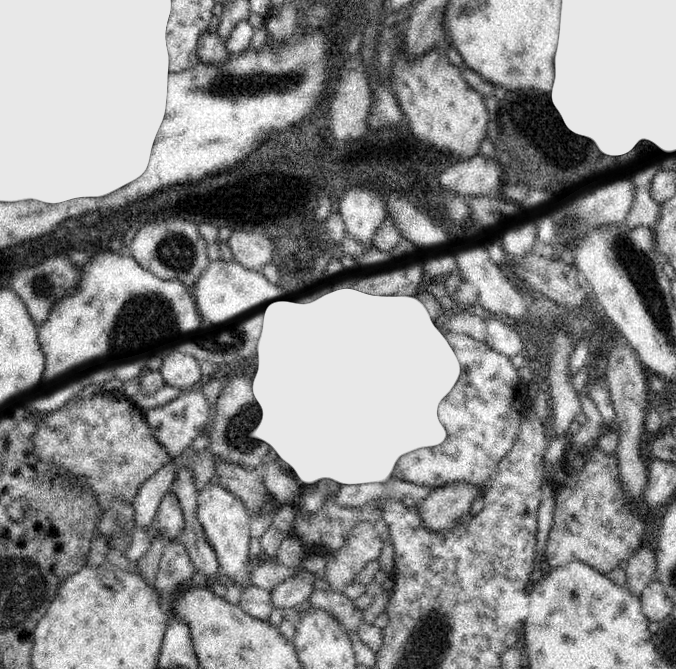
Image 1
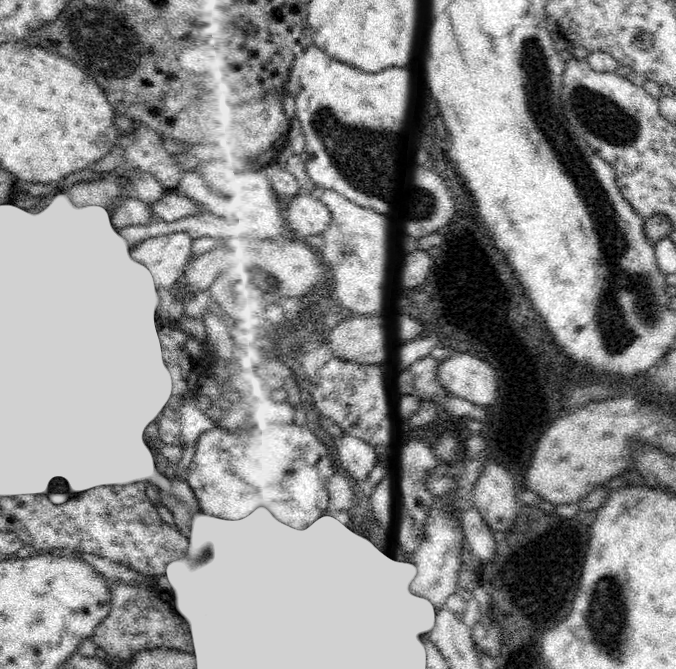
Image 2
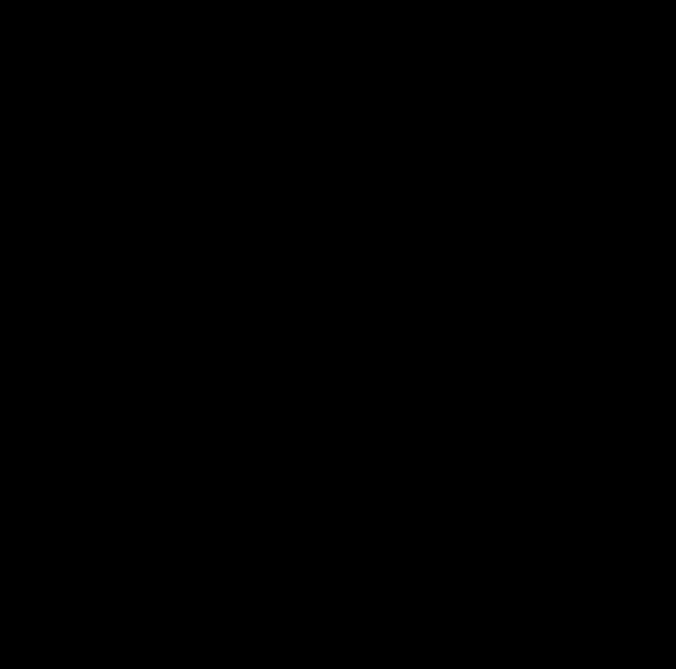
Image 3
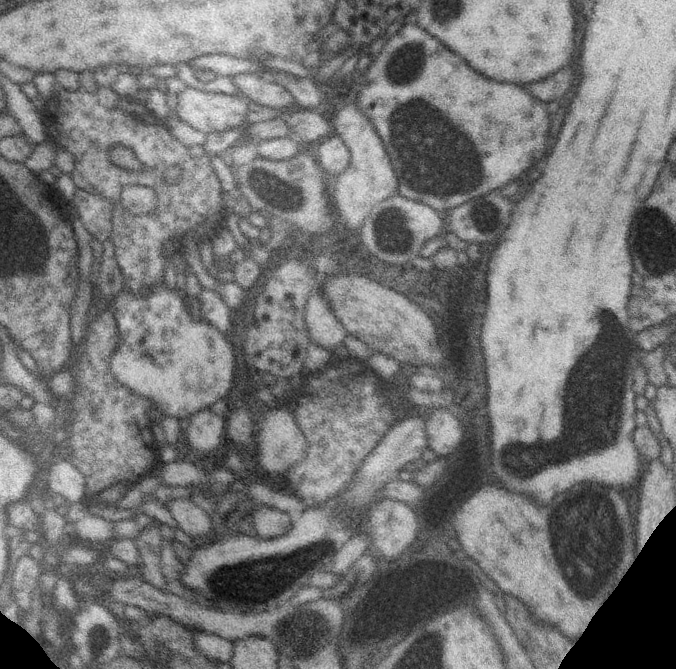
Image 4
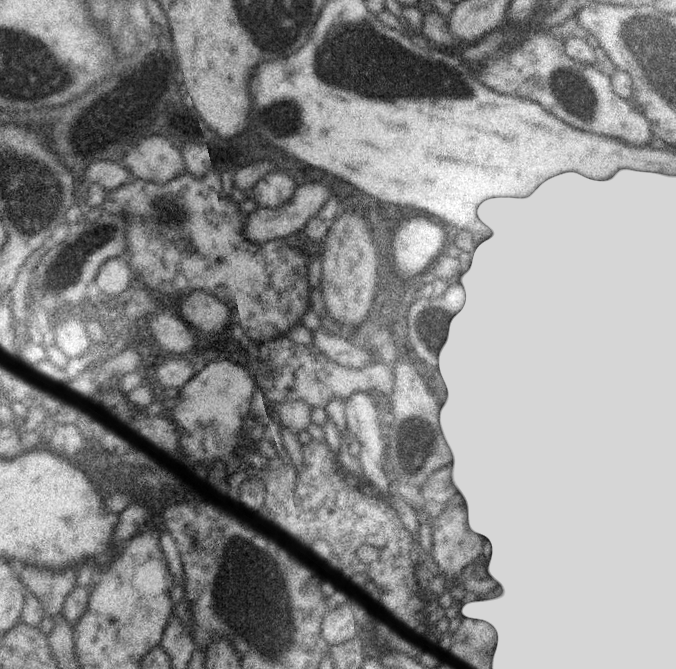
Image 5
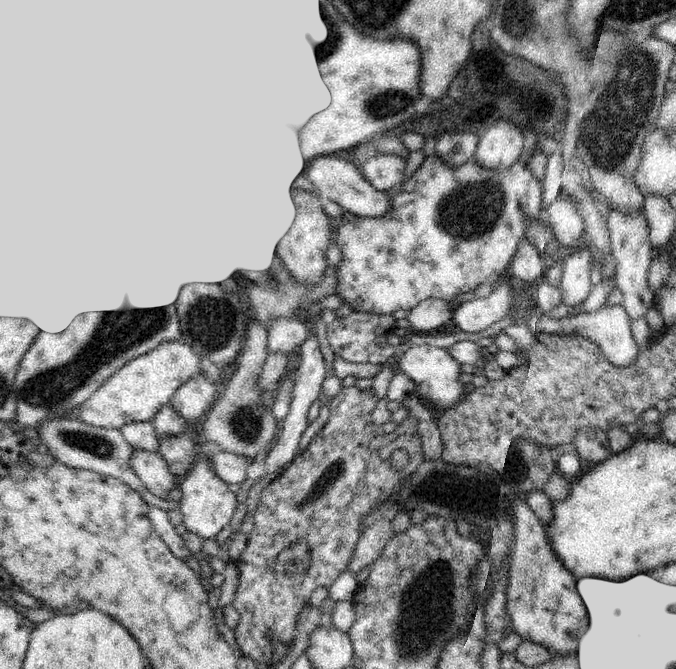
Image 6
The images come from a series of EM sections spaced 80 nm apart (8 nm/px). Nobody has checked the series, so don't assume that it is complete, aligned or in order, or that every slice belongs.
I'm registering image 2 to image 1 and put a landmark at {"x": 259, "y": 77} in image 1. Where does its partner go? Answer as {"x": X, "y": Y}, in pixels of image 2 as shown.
{"x": 616, "y": 278}

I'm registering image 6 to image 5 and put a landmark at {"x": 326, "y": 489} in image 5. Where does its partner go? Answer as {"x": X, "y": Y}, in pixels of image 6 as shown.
{"x": 338, "y": 445}

